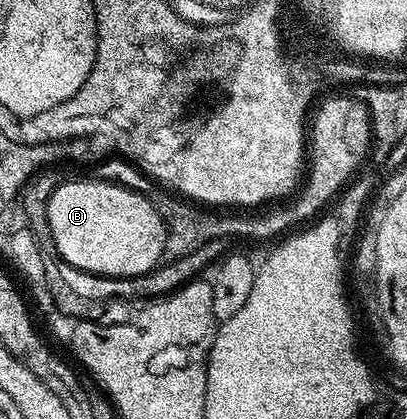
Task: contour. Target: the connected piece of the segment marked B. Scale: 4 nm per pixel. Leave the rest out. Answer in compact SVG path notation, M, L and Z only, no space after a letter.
M64 180L47 200L47 222L51 238L55 240L54 252L60 253L73 267L86 273L98 273L104 277L136 277L149 272L160 264L167 228L157 211L142 192L122 189L107 181Z

